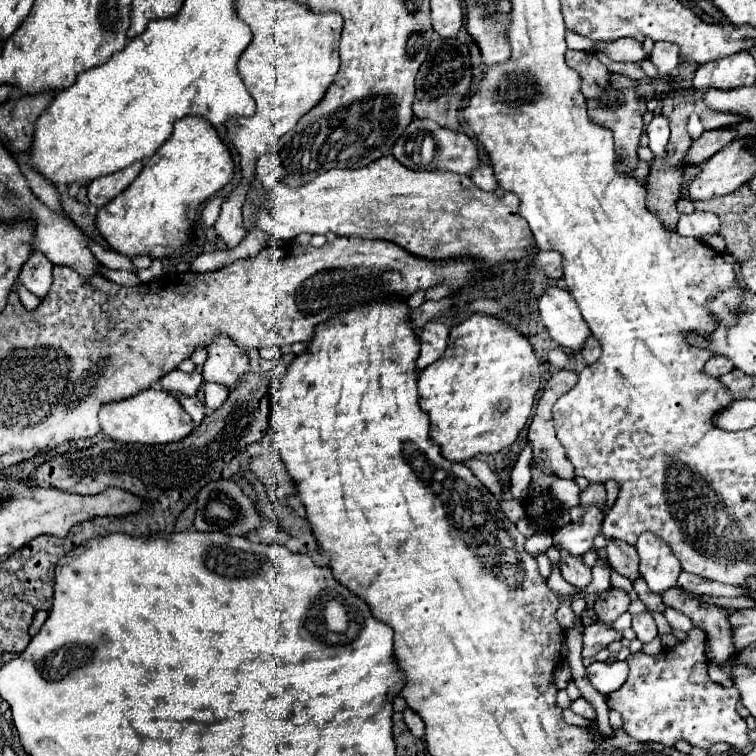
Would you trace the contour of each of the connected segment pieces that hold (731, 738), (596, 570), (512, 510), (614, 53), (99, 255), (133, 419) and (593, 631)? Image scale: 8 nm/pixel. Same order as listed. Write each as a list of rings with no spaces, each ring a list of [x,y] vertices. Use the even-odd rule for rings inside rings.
[[[692,628],[684,640],[678,640],[672,648],[662,650],[656,656],[648,656],[644,652],[638,652],[628,658],[630,666],[630,676],[626,684],[608,696],[606,704],[610,710],[618,710],[622,720],[624,720],[624,732],[640,742],[658,742],[664,746],[674,746],[678,740],[686,740],[688,744],[696,748],[710,748],[716,742],[726,742],[730,744],[736,752],[742,752],[748,748],[748,728],[746,720],[740,718],[736,712],[736,704],[740,700],[738,690],[724,688],[708,678],[708,662],[704,656],[704,632],[700,628]]]
[[[602,556],[594,566],[592,566],[592,584],[584,590],[584,594],[602,594],[602,590],[608,590],[610,588],[610,564],[608,560]]]
[[[502,500],[502,512],[508,516],[510,522],[518,522],[518,518],[526,514],[524,504],[518,500]]]
[[[622,38],[622,40],[610,42],[610,44],[596,44],[596,50],[606,54],[610,60],[616,60],[616,62],[636,64],[636,62],[644,62],[650,58],[650,54],[634,38]]]
[[[90,242],[92,246],[92,252],[96,254],[96,260],[100,260],[100,264],[104,264],[106,268],[112,268],[112,270],[132,270],[137,273],[137,268],[132,264],[132,260],[128,260],[126,256],[120,256],[120,254],[114,254],[112,250],[104,250],[102,246],[98,246],[96,242]]]
[[[148,388],[144,392],[138,392],[130,398],[124,398],[120,402],[102,404],[100,412],[100,428],[118,442],[140,442],[140,444],[170,444],[174,440],[182,440],[188,436],[194,428],[190,416],[182,412],[182,406],[178,404],[178,398],[166,390]]]
[[[594,622],[586,626],[582,634],[582,646],[584,646],[582,658],[594,658],[600,650],[604,650],[614,640],[622,640],[622,634],[616,632],[610,624]]]

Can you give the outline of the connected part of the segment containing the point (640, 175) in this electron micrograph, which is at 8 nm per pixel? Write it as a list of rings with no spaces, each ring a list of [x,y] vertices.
[[[618,154],[618,172],[622,172],[624,176],[630,176],[630,178],[634,178],[634,180],[638,180],[638,182],[644,182],[646,180],[646,176],[648,176],[648,168],[650,168],[650,164],[648,162],[642,162],[642,160],[638,160],[638,164],[634,166],[634,168],[628,168],[628,166],[624,166],[622,164],[622,160],[620,160],[620,154]]]

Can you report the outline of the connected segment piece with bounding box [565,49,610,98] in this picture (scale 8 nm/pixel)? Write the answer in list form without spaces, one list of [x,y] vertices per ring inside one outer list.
[[[568,49],[565,59],[568,66],[574,68],[582,76],[582,94],[586,98],[600,96],[604,92],[604,86],[610,86],[608,70],[594,54]]]

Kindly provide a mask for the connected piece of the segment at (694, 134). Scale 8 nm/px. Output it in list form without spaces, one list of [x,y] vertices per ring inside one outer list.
[[[692,114],[688,118],[688,133],[693,140],[698,139],[704,132],[702,122],[697,114]]]

